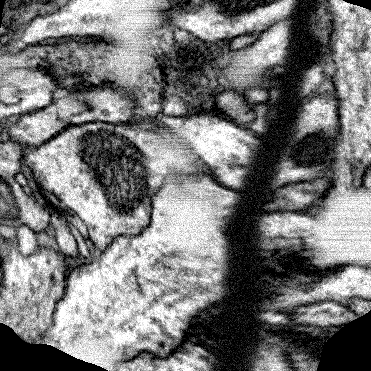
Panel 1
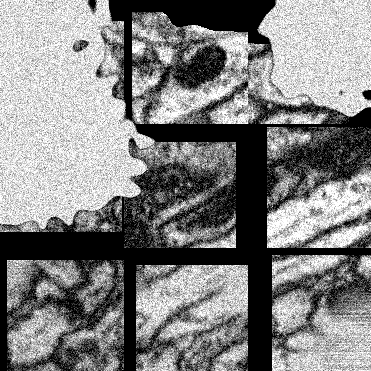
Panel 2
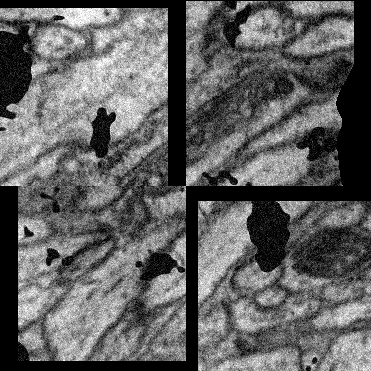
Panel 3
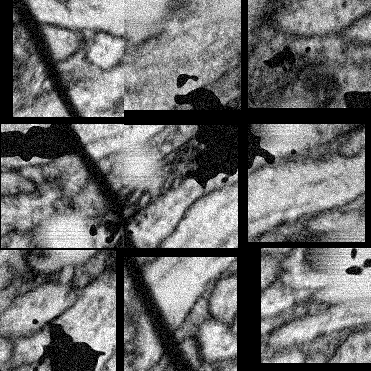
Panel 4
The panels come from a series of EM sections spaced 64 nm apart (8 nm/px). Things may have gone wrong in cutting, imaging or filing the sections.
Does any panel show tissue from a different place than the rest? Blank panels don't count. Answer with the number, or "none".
1

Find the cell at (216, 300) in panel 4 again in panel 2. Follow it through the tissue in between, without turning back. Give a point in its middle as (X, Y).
(291, 312)

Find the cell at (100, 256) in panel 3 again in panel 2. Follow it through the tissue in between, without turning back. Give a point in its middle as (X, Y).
(102, 278)

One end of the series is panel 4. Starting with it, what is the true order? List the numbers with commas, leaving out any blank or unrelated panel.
4, 3, 2

